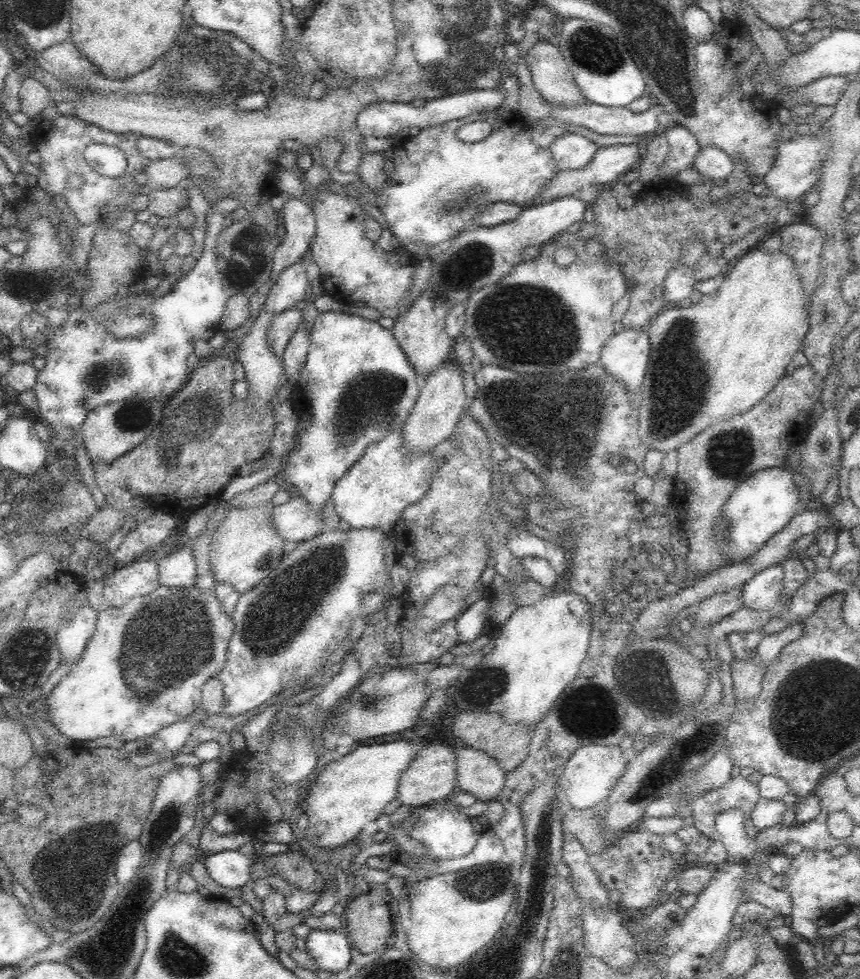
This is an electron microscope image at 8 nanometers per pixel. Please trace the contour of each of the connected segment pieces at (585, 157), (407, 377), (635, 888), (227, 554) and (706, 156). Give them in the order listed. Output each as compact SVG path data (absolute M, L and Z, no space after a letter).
M569 131L550 144L552 159L558 170L576 170L588 164L599 147L594 142L590 142L588 138Z
M342 311L318 313L314 327L310 332L310 348L308 348L307 358L304 368L300 371L296 384L296 392L294 392L294 410L298 412L298 430L295 447L291 450L280 476L287 483L290 483L298 494L304 500L308 501L310 506L322 510L326 500L331 498L336 482L346 474L346 471L351 468L365 450L372 442L378 442L380 438L384 438L388 432L392 432L398 424L404 424L410 411L415 406L420 390L424 387L424 380L422 376L415 371L415 368L410 364L408 357L404 354L398 341L393 336L393 330L388 324L380 324L380 321L369 322L362 316L355 316L354 314L344 314Z
M639 830L636 833L627 832L624 835L624 846L628 852L616 852L614 844L606 850L589 856L592 869L596 871L604 889L620 892L620 906L634 908L636 912L646 912L657 903L665 885L672 880L672 869L676 856L667 850L662 835Z
M273 504L262 506L234 506L212 533L210 544L211 569L217 582L233 586L238 592L252 590L280 564L285 555L286 542L273 526Z
M707 146L698 151L692 166L704 176L706 181L714 183L719 180L726 180L733 174L735 161L723 150L715 146Z

